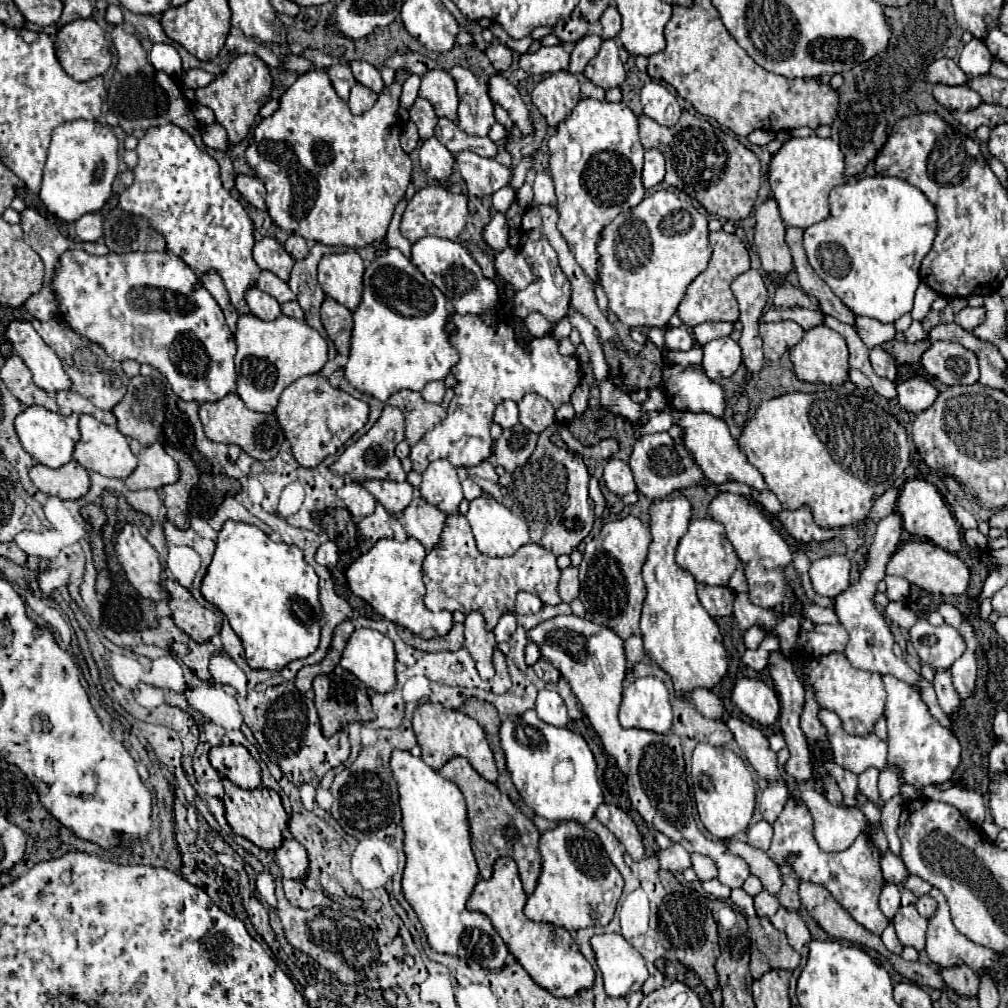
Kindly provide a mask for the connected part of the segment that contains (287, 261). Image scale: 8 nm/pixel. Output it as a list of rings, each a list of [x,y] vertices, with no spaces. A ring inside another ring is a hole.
[[[263,238],[253,248],[253,258],[261,270],[277,274],[281,280],[289,280],[295,260],[285,252],[285,248],[275,238]]]

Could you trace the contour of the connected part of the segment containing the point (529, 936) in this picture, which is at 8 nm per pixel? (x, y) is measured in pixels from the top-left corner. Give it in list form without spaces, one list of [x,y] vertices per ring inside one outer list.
[[[499,858],[493,866],[493,876],[489,880],[479,880],[471,898],[467,900],[467,910],[477,910],[477,912],[483,912],[491,924],[495,926],[495,930],[499,932],[499,936],[505,940],[509,952],[515,956],[515,960],[529,972],[529,976],[545,990],[549,990],[553,996],[557,998],[571,998],[575,996],[577,992],[581,990],[587,990],[591,988],[591,984],[595,982],[595,972],[591,968],[591,964],[587,962],[587,958],[579,952],[579,946],[575,944],[575,940],[571,938],[571,934],[565,930],[565,928],[559,928],[559,926],[547,926],[547,924],[537,924],[537,922],[531,922],[525,914],[523,914],[523,908],[527,904],[527,894],[523,892],[523,884],[519,880],[519,870],[517,870],[517,864],[515,860],[511,858]]]

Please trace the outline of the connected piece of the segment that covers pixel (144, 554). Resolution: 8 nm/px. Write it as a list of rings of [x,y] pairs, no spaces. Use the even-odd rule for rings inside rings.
[[[125,524],[121,534],[117,536],[115,552],[119,562],[127,574],[127,580],[133,588],[153,602],[167,598],[161,586],[161,564],[155,548],[141,536],[139,528],[133,524]]]

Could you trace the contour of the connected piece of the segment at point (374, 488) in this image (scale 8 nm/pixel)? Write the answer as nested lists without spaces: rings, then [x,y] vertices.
[[[365,480],[361,482],[375,498],[377,502],[387,508],[391,516],[397,516],[411,504],[413,500],[413,486],[409,482],[393,482],[393,480]]]

